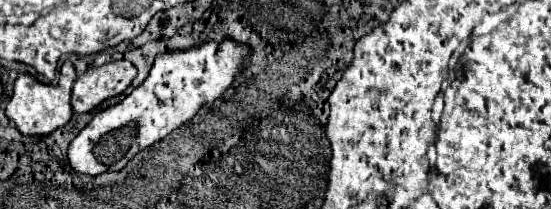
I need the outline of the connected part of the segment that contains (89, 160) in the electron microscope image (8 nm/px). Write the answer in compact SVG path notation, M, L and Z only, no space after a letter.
M230 38L222 40L220 44L206 42L200 48L160 54L142 86L134 88L134 92L120 104L114 104L108 110L96 114L88 126L82 128L80 134L70 142L70 168L88 176L98 176L108 170L122 170L126 162L140 150L160 142L172 130L192 120L202 104L212 104L218 100L222 92L234 82L236 74L240 74L248 54L248 46L240 46Z

